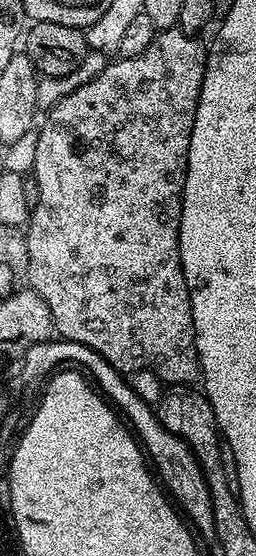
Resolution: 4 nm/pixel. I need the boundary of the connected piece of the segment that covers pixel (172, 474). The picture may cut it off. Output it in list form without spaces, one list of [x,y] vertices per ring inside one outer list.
[[[51,341],[47,346],[47,351],[43,351],[43,359],[35,359],[35,363],[31,363],[31,367],[20,366],[18,368],[17,374],[19,374],[20,381],[25,385],[34,384],[36,378],[31,376],[31,371],[39,371],[39,367],[47,367],[47,359],[63,359],[67,365],[78,369],[86,377],[88,383],[98,388],[122,412],[126,422],[133,428],[158,482],[165,488],[166,494],[173,500],[174,506],[185,516],[186,522],[193,528],[194,534],[200,540],[214,540],[213,501],[209,497],[209,485],[205,481],[203,470],[199,468],[199,462],[195,459],[190,447],[173,433],[169,433],[169,429],[165,429],[165,425],[161,425],[158,414],[137,395],[130,382],[120,372],[115,371],[113,365],[109,365],[109,361],[105,361],[93,349],[80,343]]]

